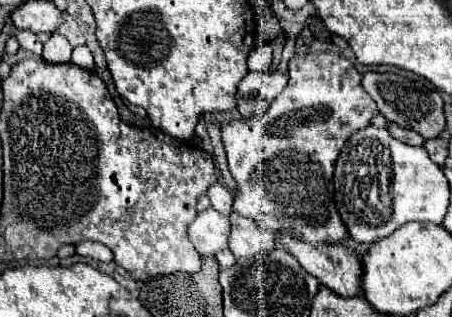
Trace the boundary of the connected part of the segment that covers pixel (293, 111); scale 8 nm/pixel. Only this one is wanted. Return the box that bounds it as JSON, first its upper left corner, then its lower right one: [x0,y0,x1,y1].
[221,54,377,256]

